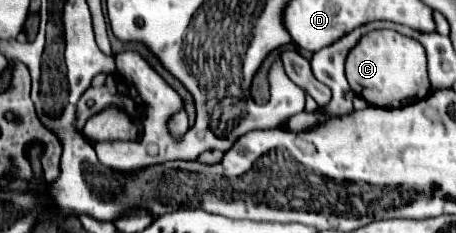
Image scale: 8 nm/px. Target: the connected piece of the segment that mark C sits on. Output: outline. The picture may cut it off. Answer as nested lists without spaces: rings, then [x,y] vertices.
[[[377,29],[363,35],[347,53],[345,75],[355,95],[377,107],[403,107],[415,103],[425,99],[431,87],[423,45],[393,29]]]

